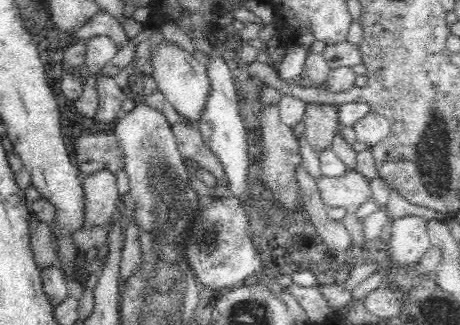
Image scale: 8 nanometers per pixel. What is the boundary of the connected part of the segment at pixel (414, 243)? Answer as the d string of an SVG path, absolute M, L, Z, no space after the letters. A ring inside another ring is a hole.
M405 215L391 222L389 257L400 265L418 265L420 256L431 247L427 222L421 216Z

